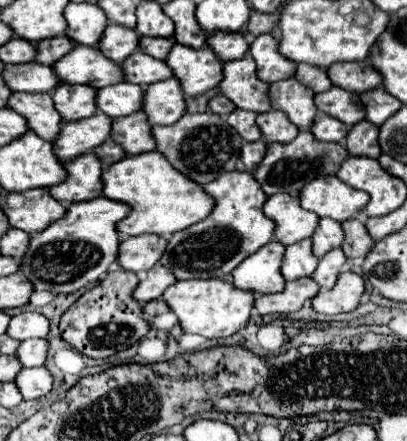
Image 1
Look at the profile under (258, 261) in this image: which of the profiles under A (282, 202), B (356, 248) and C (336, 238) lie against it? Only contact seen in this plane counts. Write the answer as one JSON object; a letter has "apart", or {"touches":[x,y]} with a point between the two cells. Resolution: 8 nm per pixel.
{"A":{"touches":[278,242]},"B":"apart","C":"apart"}

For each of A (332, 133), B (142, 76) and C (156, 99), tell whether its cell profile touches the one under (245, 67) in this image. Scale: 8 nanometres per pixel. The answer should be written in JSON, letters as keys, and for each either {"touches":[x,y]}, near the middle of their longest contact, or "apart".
{"A":"apart","B":"apart","C":"apart"}

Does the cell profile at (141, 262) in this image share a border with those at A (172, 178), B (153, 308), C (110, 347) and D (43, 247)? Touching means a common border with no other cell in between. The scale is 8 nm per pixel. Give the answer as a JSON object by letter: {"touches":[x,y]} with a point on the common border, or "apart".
{"A":{"touches":[145,234]},"B":"apart","C":{"touches":[127,270]},"D":{"touches":[118,248]}}

